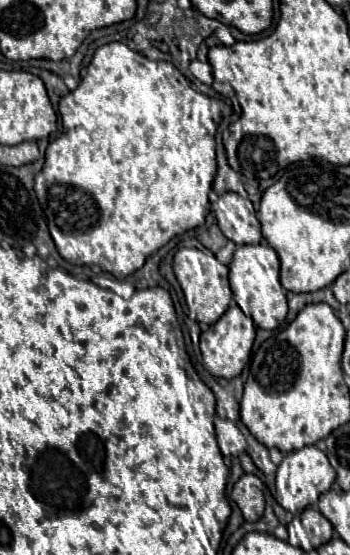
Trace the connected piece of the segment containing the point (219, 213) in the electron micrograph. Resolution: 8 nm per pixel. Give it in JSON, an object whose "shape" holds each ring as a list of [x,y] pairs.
{"shape":[[[224,193],[214,205],[214,213],[220,231],[236,245],[258,245],[262,241],[260,223],[248,197]]]}

